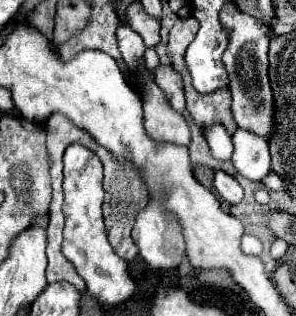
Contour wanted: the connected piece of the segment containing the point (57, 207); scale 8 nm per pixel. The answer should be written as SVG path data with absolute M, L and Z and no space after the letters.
M53 191L51 201L51 223L49 223L49 237L47 237L47 281L69 281L79 291L85 291L85 283L81 277L77 277L75 271L71 271L71 265L67 257L61 253L61 231L63 231L63 215L61 215L61 191Z

